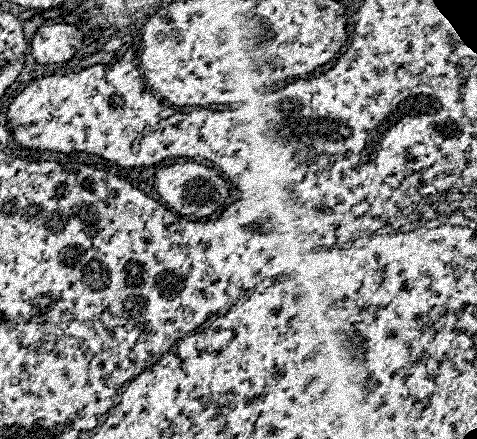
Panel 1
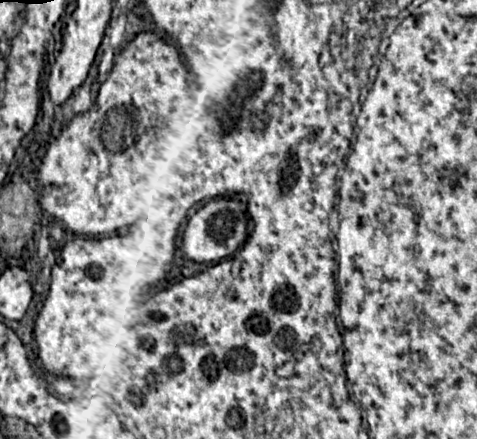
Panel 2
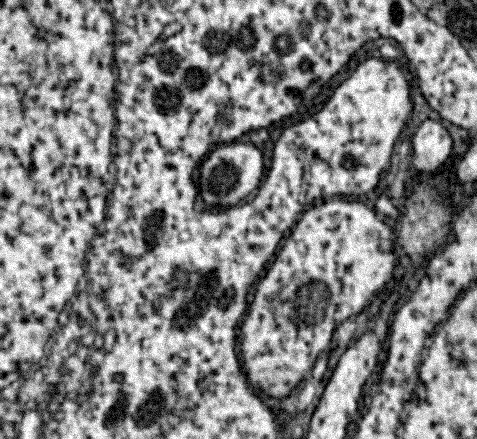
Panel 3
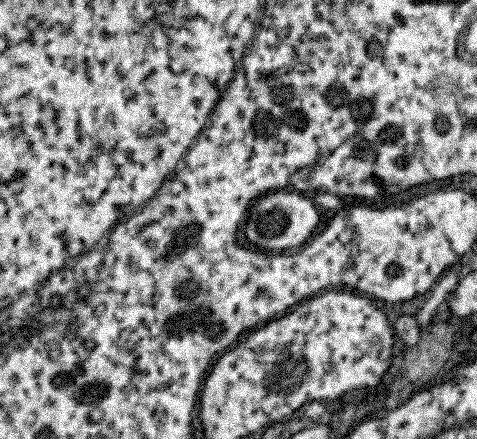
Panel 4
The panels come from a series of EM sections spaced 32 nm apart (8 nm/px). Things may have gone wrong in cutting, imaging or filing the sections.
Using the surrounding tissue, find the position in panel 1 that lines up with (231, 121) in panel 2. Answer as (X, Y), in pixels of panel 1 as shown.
(291, 133)

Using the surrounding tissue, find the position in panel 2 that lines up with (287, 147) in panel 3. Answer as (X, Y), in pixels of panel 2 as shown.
(159, 259)

